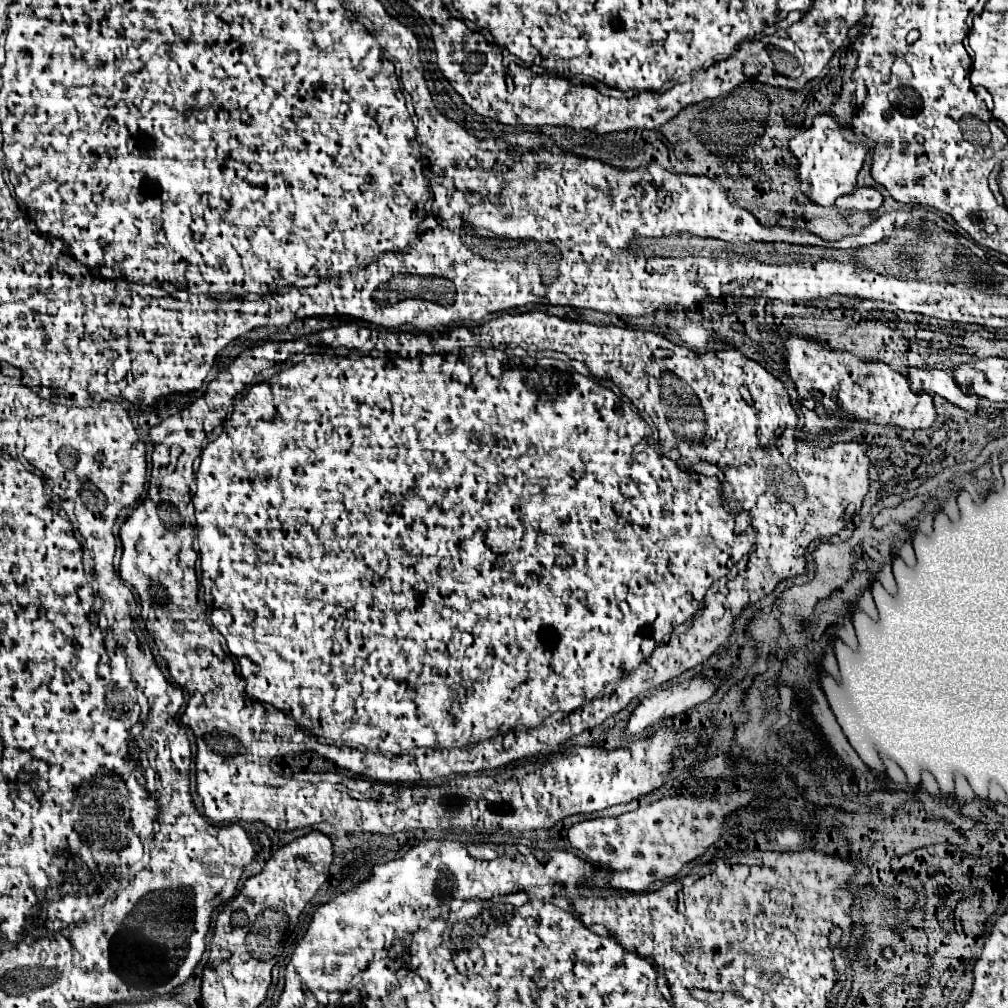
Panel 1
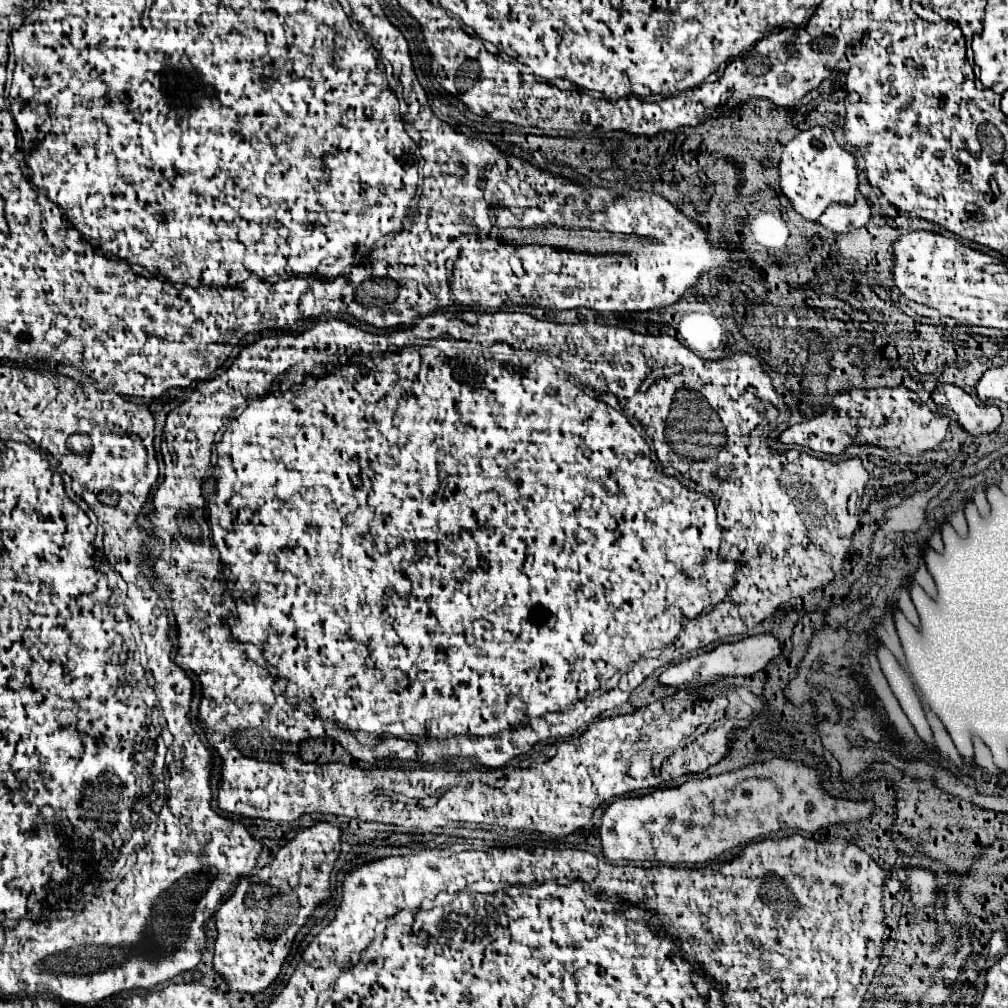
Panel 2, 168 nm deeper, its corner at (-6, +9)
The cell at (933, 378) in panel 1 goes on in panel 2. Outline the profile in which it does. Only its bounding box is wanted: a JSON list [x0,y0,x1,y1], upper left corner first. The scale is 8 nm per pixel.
[935,383,1001,437]

